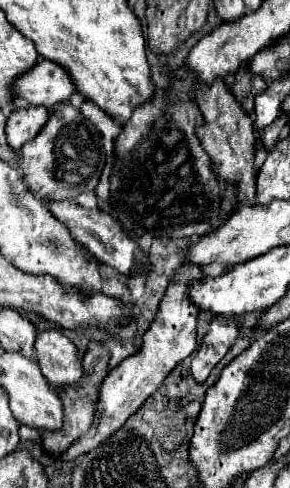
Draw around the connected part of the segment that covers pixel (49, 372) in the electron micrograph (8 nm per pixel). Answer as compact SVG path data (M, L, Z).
M57 329L39 331L35 339L37 363L53 387L77 383L83 377L77 347Z

